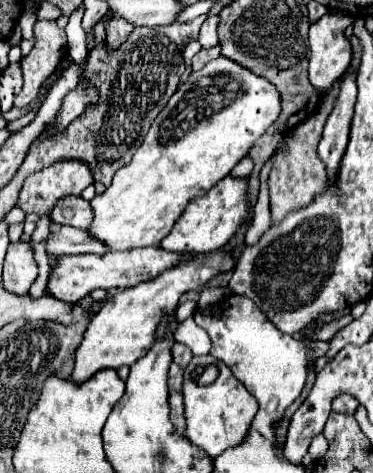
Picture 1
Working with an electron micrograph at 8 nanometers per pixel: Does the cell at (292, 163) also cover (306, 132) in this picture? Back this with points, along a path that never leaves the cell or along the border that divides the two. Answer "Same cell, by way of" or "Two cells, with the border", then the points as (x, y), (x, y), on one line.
Same cell, by way of (297, 147)

